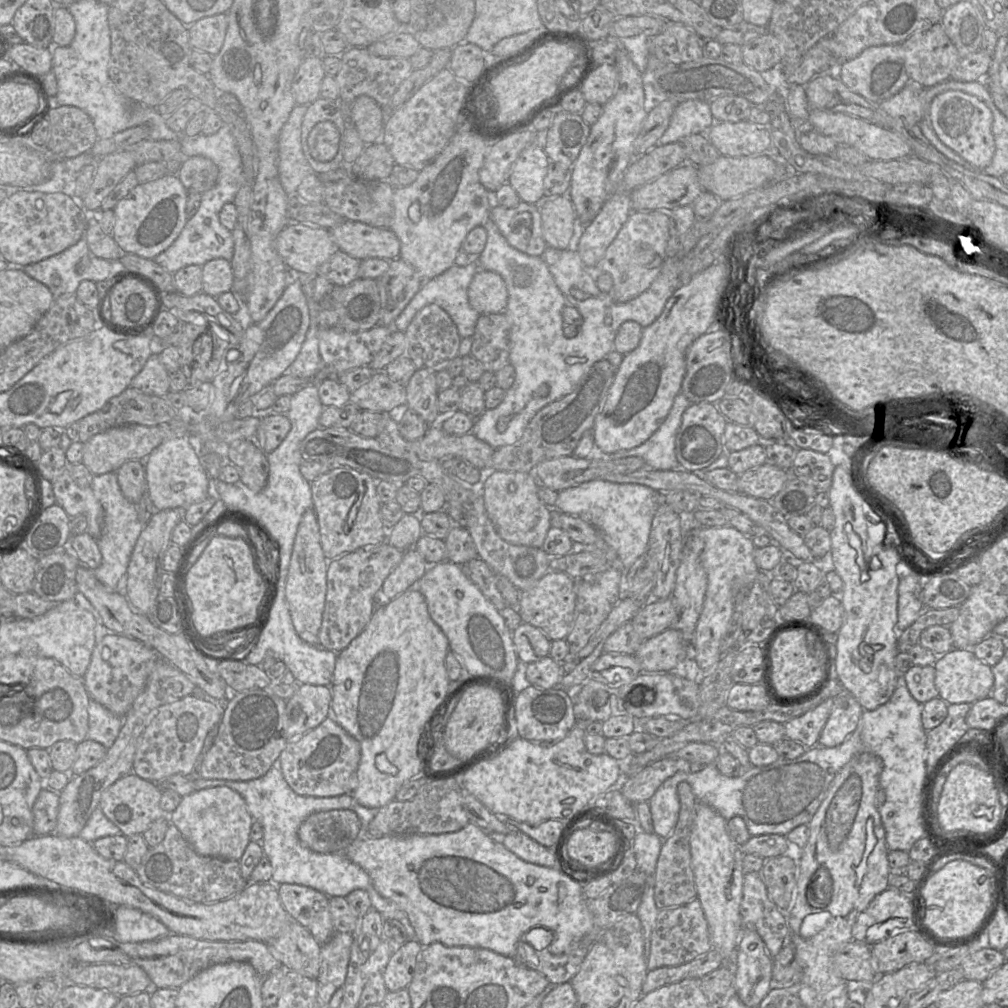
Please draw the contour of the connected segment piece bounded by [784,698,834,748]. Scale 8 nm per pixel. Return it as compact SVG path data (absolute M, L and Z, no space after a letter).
M829 698L813 709L784 723L785 738L800 742L806 748L818 744L820 733L834 707L834 698Z

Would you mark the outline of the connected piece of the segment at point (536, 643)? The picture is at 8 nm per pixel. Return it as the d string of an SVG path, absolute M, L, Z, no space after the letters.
M525 622L512 632L512 641L518 660L527 664L548 656L552 643L542 630Z

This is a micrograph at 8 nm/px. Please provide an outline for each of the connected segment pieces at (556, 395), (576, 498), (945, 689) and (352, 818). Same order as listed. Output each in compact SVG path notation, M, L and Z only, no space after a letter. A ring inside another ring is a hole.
M487 217L482 226L487 232L487 241L478 256L478 265L480 269L500 274L506 283L508 303L505 312L511 326L509 363L514 367L516 377L502 402L493 409L486 409L474 420L471 433L497 449L516 443L539 410L571 393L588 369L614 350L617 331L624 322L635 321L644 328L660 316L667 300L681 285L682 258L666 258L659 275L647 290L628 302L617 303L609 293L599 290L595 272L584 265L577 251L547 246L541 257L530 256L513 248L490 217ZM566 304L574 306L583 317L578 335L572 339L566 338L563 333L565 323L562 311Z
M595 479L560 491L555 509L592 524L608 546L615 550L624 570L628 570L648 550L657 507L655 490L648 486Z
M953 648L937 657L935 663L935 687L938 696L947 704L969 703L988 697L993 689L992 667L979 660L972 649Z
M352 809L329 810L309 815L299 826L302 845L317 853L343 853L360 831L360 820Z

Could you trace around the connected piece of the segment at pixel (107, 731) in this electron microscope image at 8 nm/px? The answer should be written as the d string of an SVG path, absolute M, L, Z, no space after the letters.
M93 699L88 705L88 715L87 738L110 749L120 733L124 717L113 714Z

